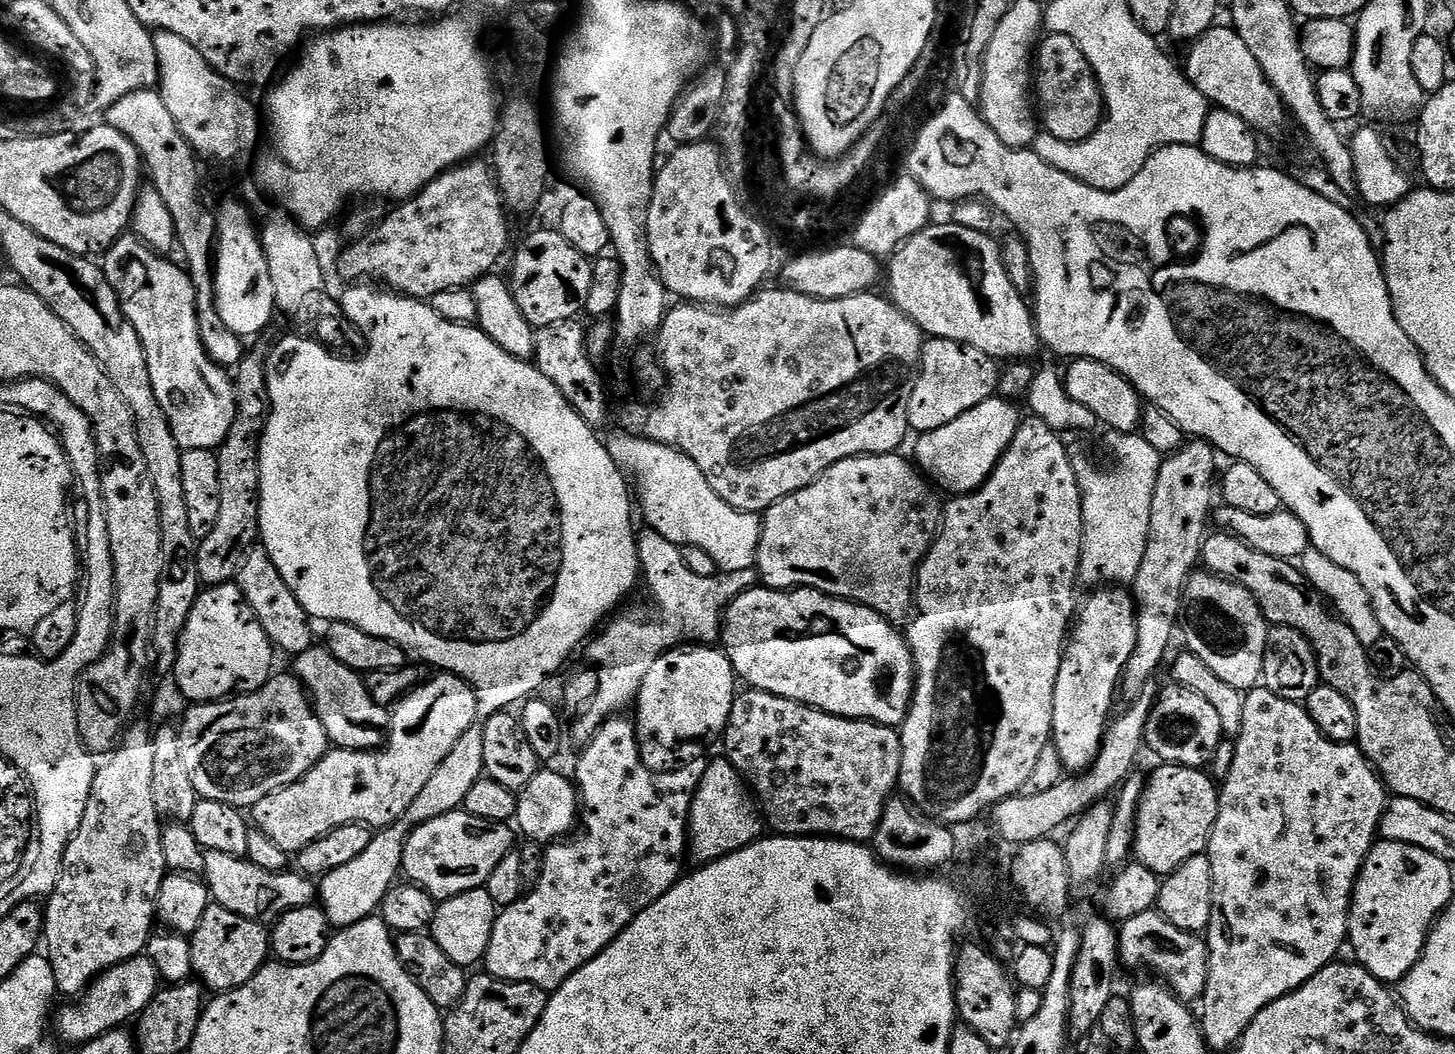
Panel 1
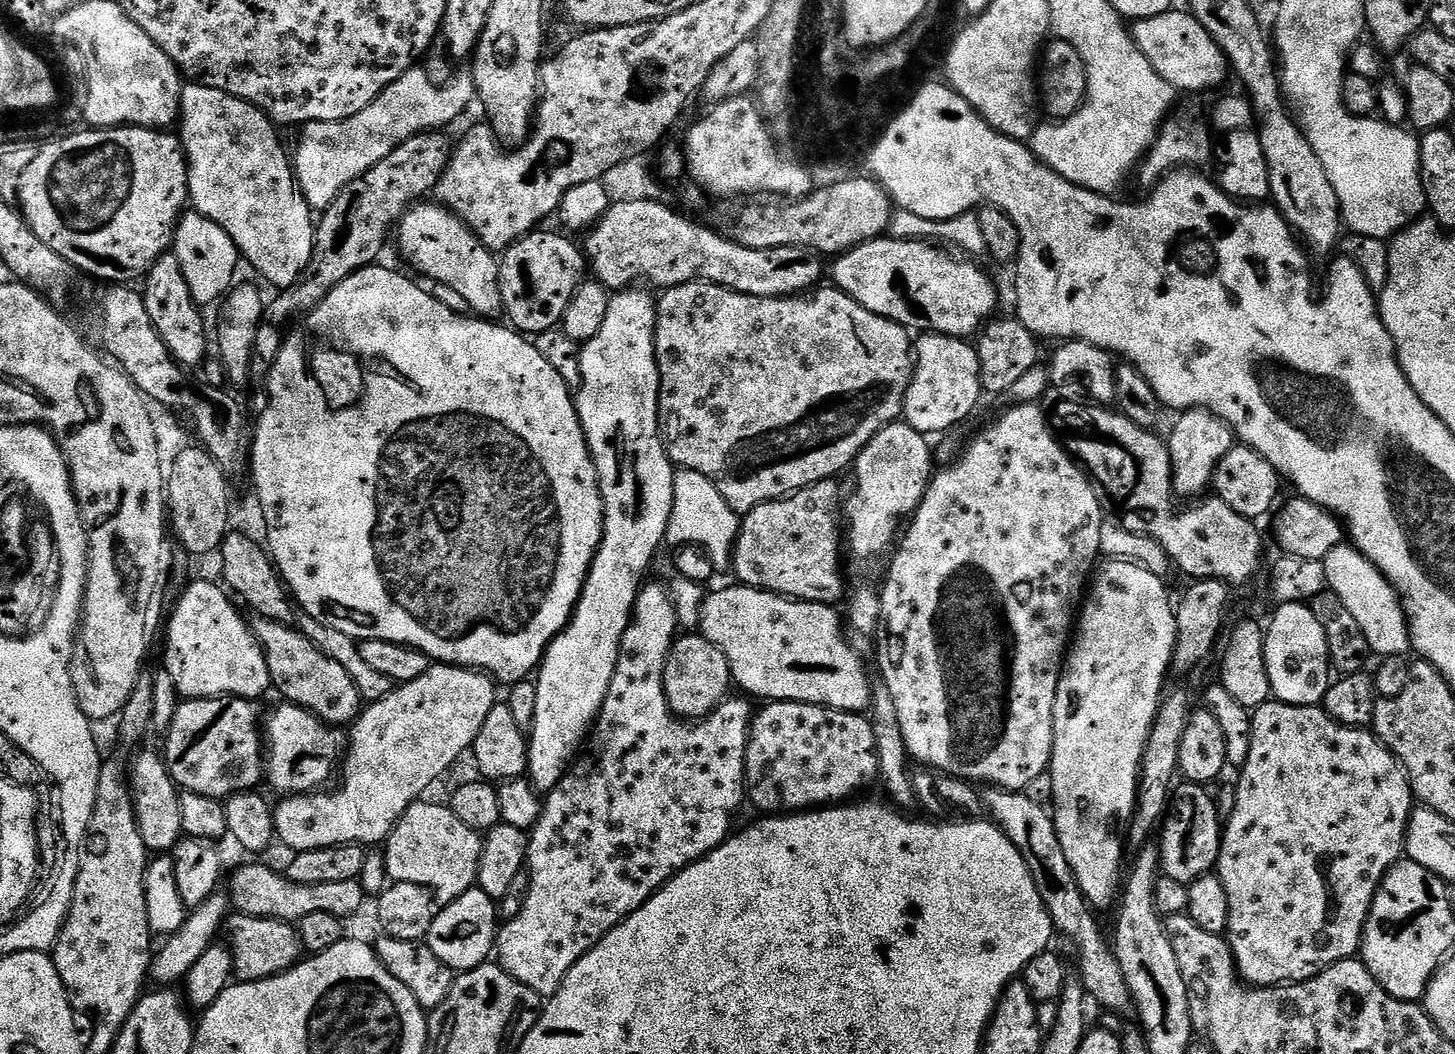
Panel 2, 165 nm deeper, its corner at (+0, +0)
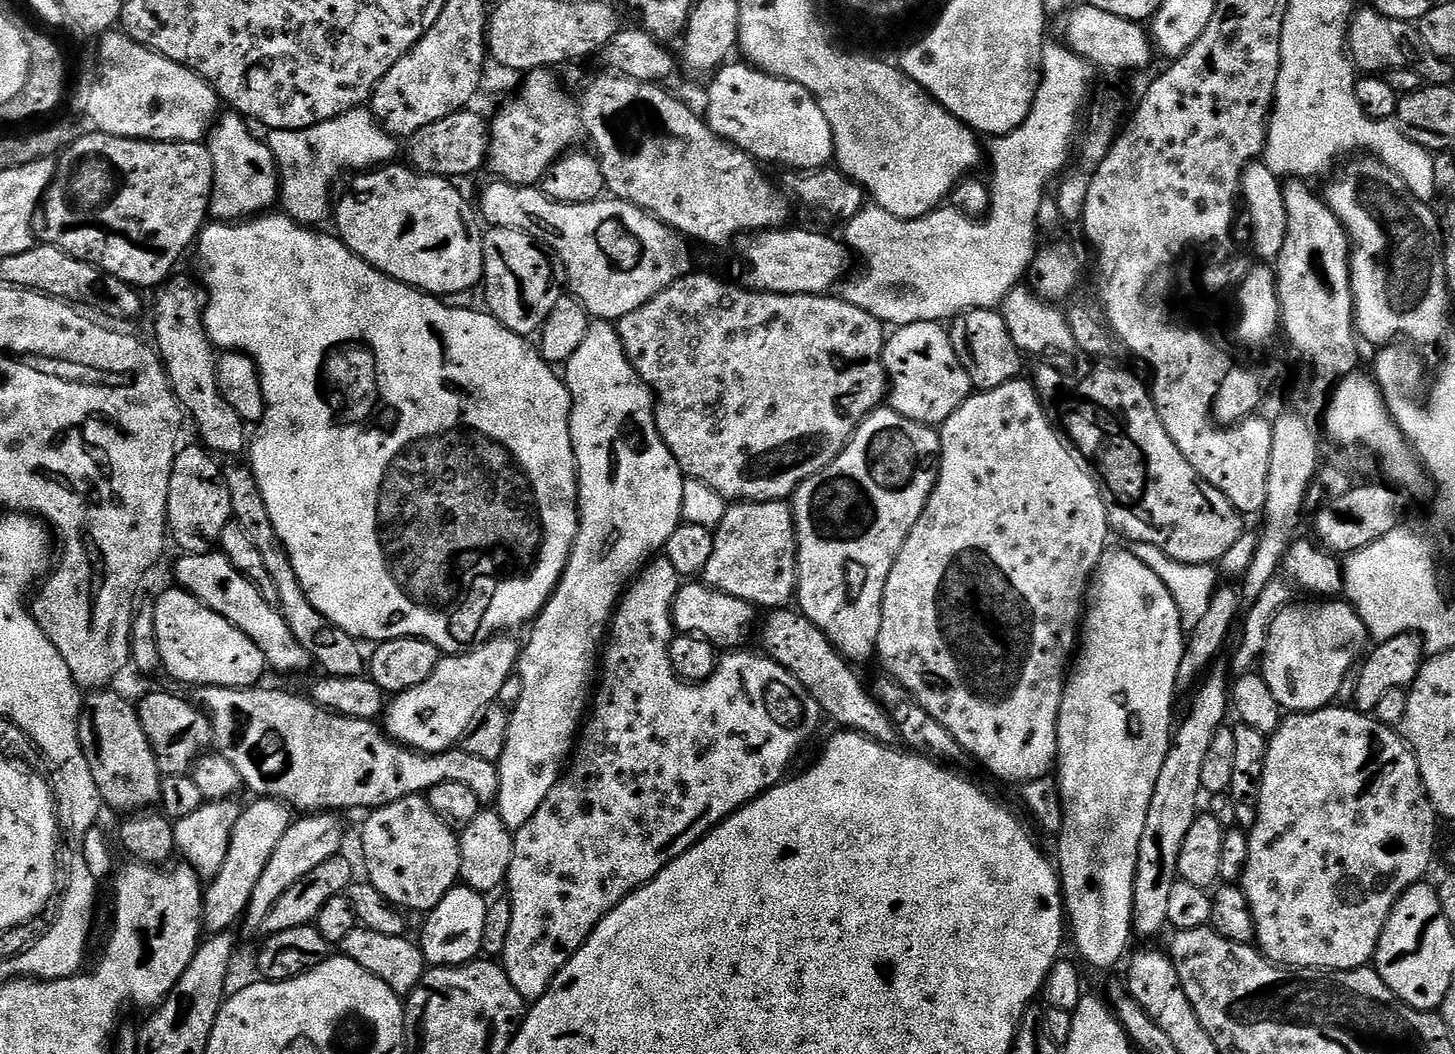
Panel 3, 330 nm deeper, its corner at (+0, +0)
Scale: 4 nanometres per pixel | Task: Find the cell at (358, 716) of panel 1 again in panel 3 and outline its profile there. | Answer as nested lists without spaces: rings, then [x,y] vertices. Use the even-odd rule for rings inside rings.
[[[219,550],[194,554],[189,552],[179,557],[181,560],[176,564],[175,583],[179,587],[185,588],[186,591],[198,602],[210,606],[214,614],[222,614],[226,622],[238,626],[258,650],[262,650],[267,667],[276,672],[285,672],[286,675],[292,676],[295,672],[308,672],[314,668],[312,655],[290,634],[290,626],[282,618],[279,610],[271,606],[258,594],[254,582],[250,582],[226,558],[224,553]]]

